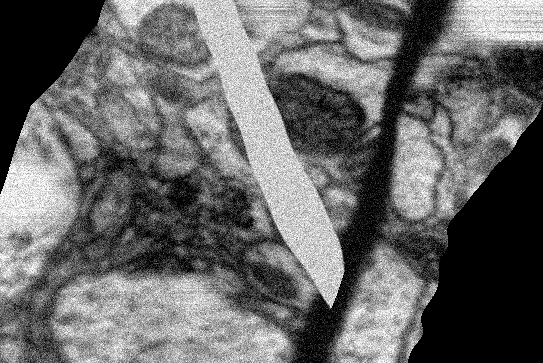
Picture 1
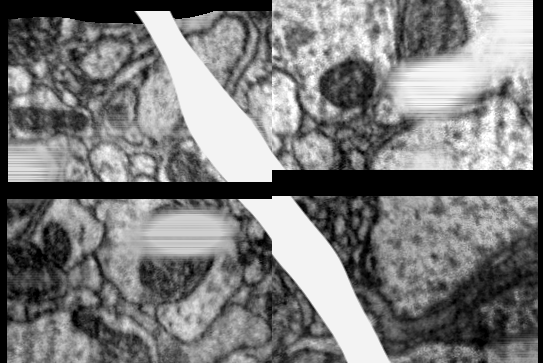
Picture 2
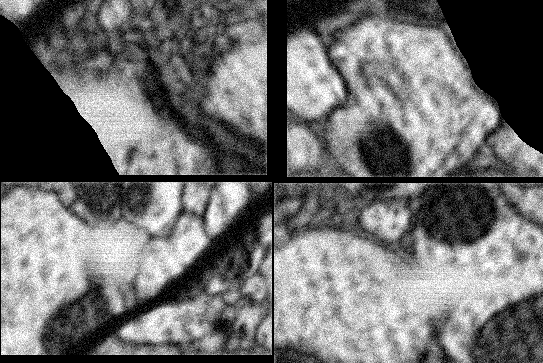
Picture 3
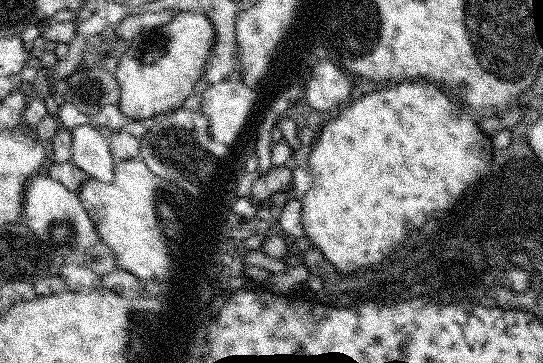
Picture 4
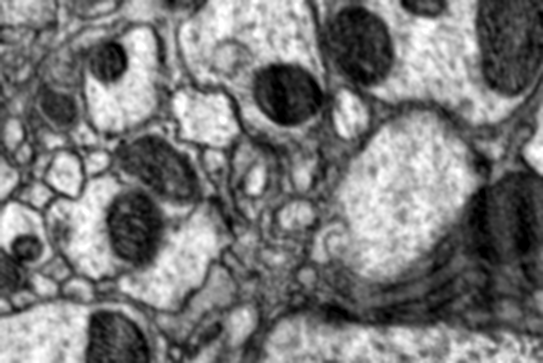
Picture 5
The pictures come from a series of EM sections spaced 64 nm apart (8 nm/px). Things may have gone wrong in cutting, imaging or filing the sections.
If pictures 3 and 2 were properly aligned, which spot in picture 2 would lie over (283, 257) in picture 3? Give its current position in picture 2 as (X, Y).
(394, 221)

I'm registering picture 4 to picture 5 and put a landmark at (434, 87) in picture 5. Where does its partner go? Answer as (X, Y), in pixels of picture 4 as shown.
(425, 68)

